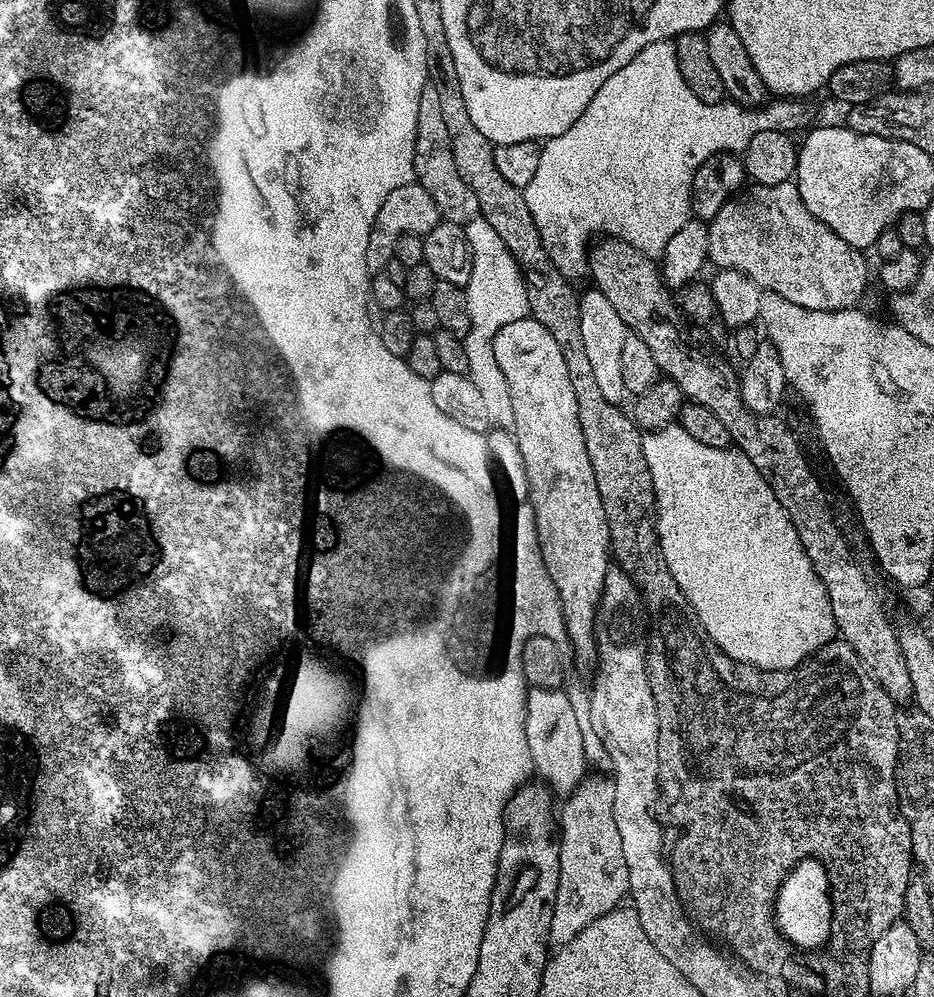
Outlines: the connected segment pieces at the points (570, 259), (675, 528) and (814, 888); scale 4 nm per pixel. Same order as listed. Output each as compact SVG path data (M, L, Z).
M659 40L650 46L646 46L630 62L626 62L626 66L622 66L622 70L618 70L618 74L610 74L610 78L606 78L606 82L602 82L601 88L598 89L598 94L594 94L590 106L586 106L586 110L580 115L578 122L574 122L574 126L570 126L570 130L566 130L557 136L551 136L548 140L543 141L540 149L538 170L534 173L534 178L530 178L530 182L522 189L526 206L530 206L530 214L534 218L534 226L538 226L538 234L542 238L542 246L547 250L548 257L552 259L557 270L563 276L569 278L575 278L575 276L580 275L583 277L588 270L590 241L601 234L608 238L630 242L638 250L642 250L650 257L659 257L666 250L666 244L670 238L674 237L674 234L678 233L678 230L685 226L692 216L692 183L694 182L694 174L698 170L698 166L702 166L702 162L706 162L706 158L716 156L720 152L743 154L751 138L754 134L758 134L759 131L774 130L796 134L799 128L805 127L804 129L807 129L813 123L813 121L811 122L812 112L804 105L807 103L801 102L796 98L776 98L771 102L765 103L759 111L735 102L721 102L719 104L702 102L693 94L690 86L686 86L686 82L682 78L682 70L678 70L676 46L672 40Z
M673 422L664 428L649 431L644 436L644 453L646 454L646 466L650 466L650 478L654 482L656 536L660 540L662 558L666 558L666 566L670 566L670 574L674 574L674 582L678 582L682 594L688 600L689 609L694 613L699 627L708 639L715 642L730 658L766 670L795 668L833 639L834 625L832 611L828 605L826 586L822 586L818 574L814 574L814 566L810 566L810 558L806 558L806 550L802 550L802 542L798 542L798 530L794 530L786 510L778 506L778 498L774 498L770 486L762 478L762 474L754 470L754 462L750 462L750 458L746 458L744 452L735 446L727 448L702 446L702 442L690 438L690 434L686 434L686 430L681 428L679 423Z
M801 860L790 869L784 881L780 883L780 889L776 891L774 901L774 919L781 936L789 945L800 950L816 950L827 944L830 926L832 925L832 893L828 890L828 875L826 870L816 860Z

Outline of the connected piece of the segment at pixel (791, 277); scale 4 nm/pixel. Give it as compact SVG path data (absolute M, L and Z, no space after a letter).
M792 180L774 186L753 183L745 187L724 203L718 214L714 214L708 228L708 259L712 264L716 263L717 269L737 268L762 290L768 291L769 288L773 297L786 298L786 302L794 302L794 306L802 306L806 310L855 308L868 288L865 253L842 242L842 238L838 238L821 220L814 218L814 214L806 210Z

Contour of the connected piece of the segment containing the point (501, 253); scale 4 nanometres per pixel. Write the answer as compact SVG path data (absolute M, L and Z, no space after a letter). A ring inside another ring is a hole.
M477 218L463 225L463 229L468 247L472 250L472 273L466 285L472 325L467 336L463 337L468 359L466 375L472 379L474 387L484 399L489 417L508 418L512 414L510 386L506 386L506 378L502 370L498 370L498 362L494 360L492 339L494 334L498 334L498 330L502 330L502 326L506 326L506 322L518 322L529 315L524 274L510 254L506 242L497 239L496 232L488 225L487 220ZM488 240L496 241L488 245Z

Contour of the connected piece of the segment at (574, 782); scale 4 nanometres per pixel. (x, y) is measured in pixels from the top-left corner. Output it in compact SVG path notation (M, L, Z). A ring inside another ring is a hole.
M529 687L523 711L524 746L532 759L534 772L553 793L572 793L584 780L589 768L588 756L584 753L584 732L575 717L570 698L560 688Z

